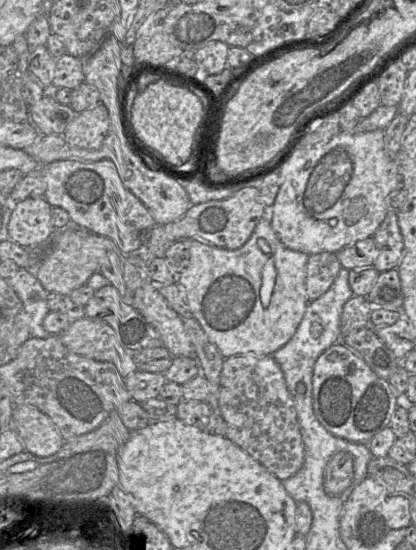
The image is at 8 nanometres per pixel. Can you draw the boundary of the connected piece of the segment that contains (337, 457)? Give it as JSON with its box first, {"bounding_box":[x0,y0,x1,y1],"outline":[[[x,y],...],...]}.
{"bounding_box":[324,452,354,496],"outline":[[[347,452],[334,454],[324,472],[324,487],[331,496],[341,496],[353,484],[354,461]]]}

